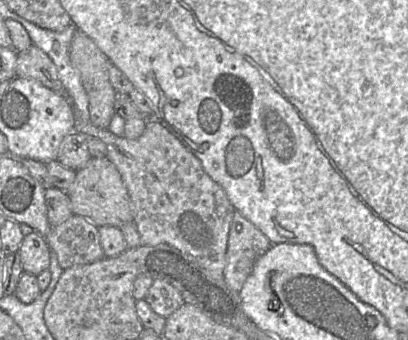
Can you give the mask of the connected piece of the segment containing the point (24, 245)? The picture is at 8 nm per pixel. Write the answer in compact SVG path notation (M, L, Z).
M34 231L24 236L18 249L24 272L39 275L50 268L50 248L45 237Z

